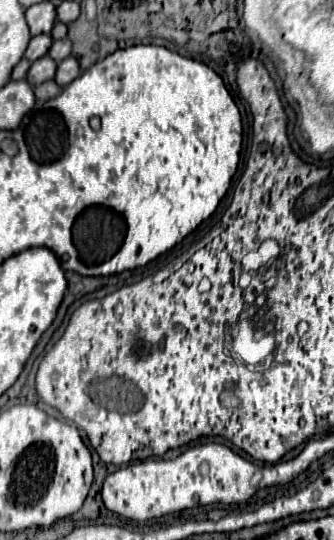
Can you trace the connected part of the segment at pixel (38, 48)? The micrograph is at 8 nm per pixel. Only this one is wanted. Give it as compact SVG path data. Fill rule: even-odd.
M38 34L38 36L34 36L34 38L30 40L24 56L26 56L30 62L34 62L36 58L46 56L48 50L50 50L50 46L52 46L52 38L50 38L48 34Z

